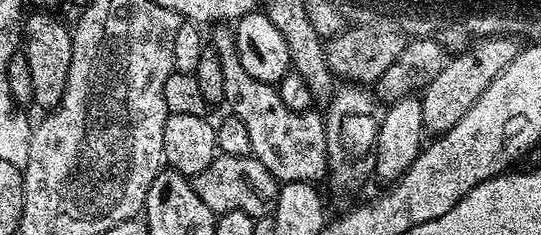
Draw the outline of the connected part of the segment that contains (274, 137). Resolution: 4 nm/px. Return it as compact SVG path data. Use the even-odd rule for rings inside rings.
M218 24L213 27L214 42L212 38L212 49L220 56L220 64L224 68L224 92L226 93L225 105L230 106L229 113L248 128L248 140L252 140L251 155L272 172L279 183L284 182L312 182L321 183L327 177L326 169L326 124L321 113L314 114L313 109L303 110L301 114L294 114L278 95L277 89L271 83L258 82L248 72L244 72L244 64L240 64L238 49L234 43L234 30L229 25Z

